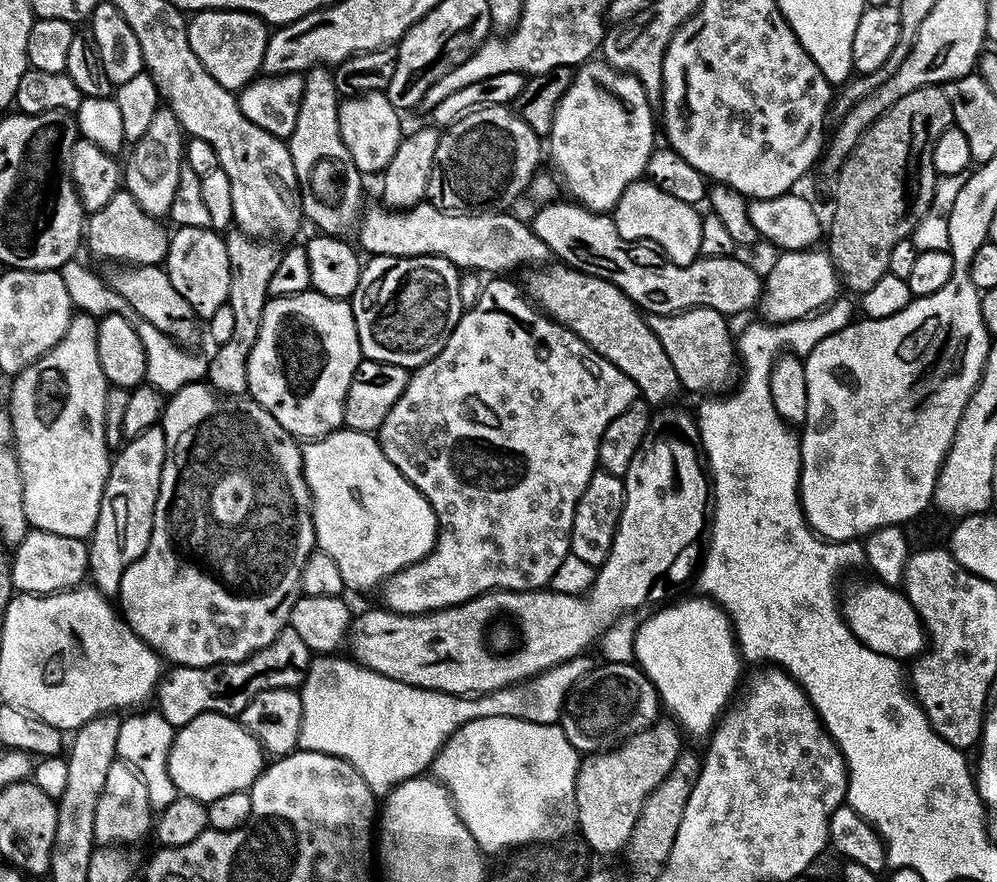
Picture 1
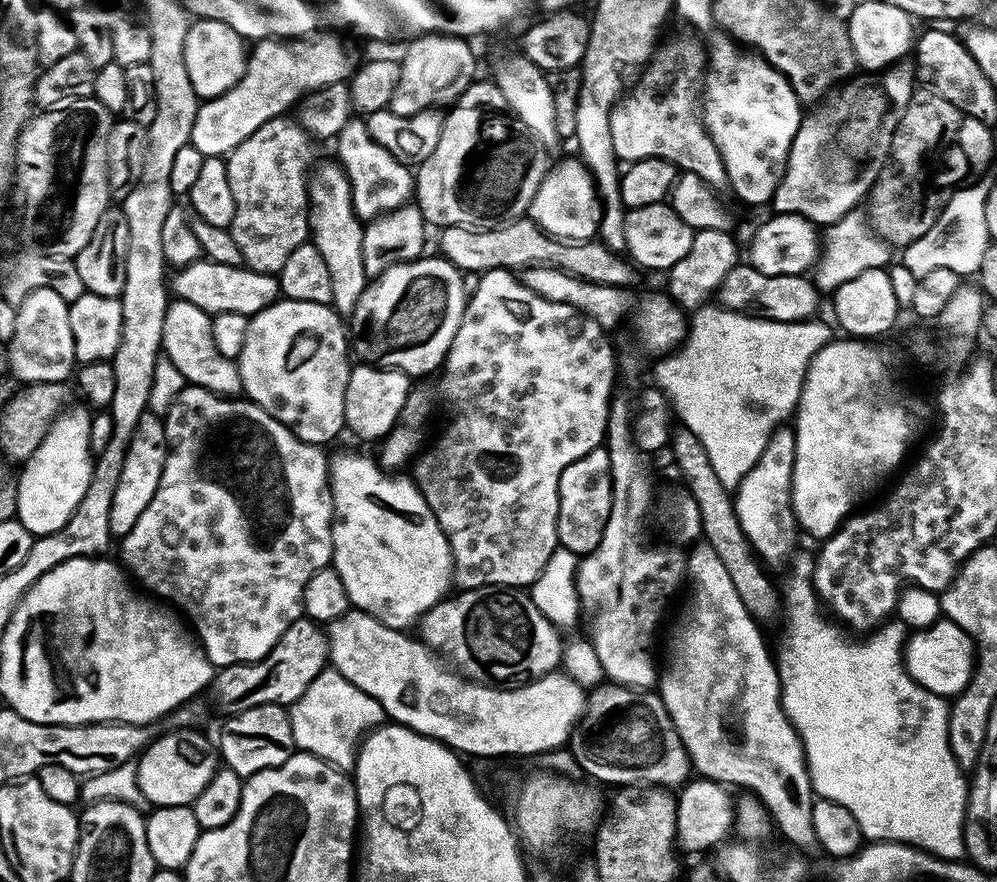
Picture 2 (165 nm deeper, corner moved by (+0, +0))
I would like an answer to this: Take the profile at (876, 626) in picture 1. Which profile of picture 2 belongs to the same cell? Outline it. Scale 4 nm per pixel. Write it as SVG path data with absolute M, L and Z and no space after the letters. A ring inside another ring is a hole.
M947 618L939 619L933 622L931 626L917 629L911 634L913 635L909 640L907 637L902 650L905 668L910 676L918 681L924 689L928 689L932 693L938 693L939 696L950 698L960 695L971 680L974 671L976 644L972 637L968 636L956 623Z

